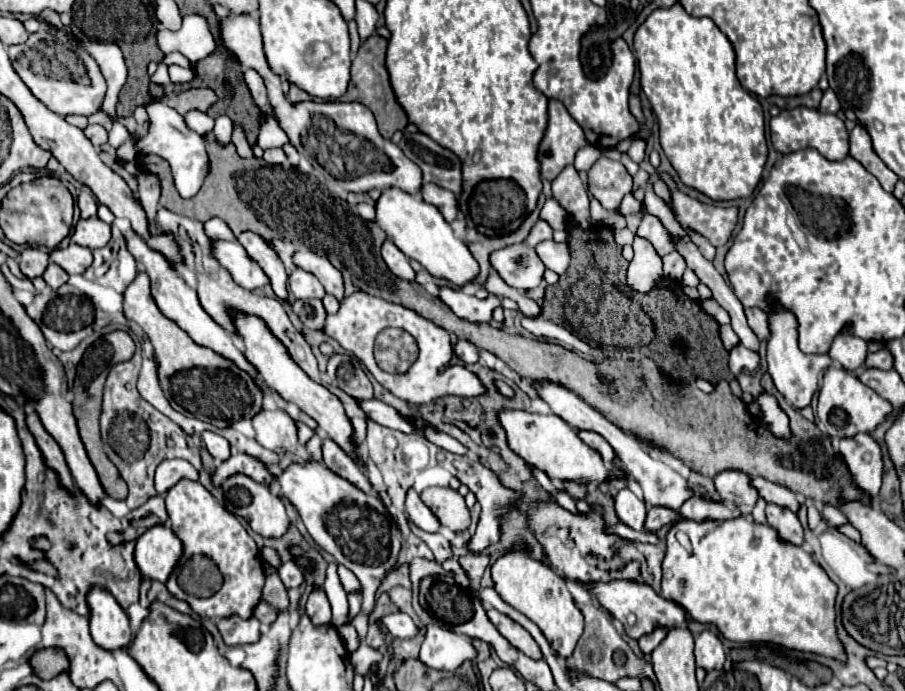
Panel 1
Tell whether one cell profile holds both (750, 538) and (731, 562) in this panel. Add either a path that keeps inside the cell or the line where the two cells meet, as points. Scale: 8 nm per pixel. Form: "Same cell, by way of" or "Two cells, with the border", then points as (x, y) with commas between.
Same cell, by way of (738, 550)

